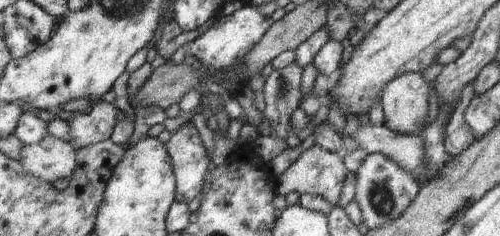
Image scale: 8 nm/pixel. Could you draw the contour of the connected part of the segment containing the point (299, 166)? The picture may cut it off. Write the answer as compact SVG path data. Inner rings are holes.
M317 145L307 148L305 152L293 162L281 176L275 177L276 194L287 196L291 192L297 194L311 194L321 197L325 202L329 202L331 206L337 207L340 196L344 192L344 181L348 171L343 164L342 155L323 150Z

